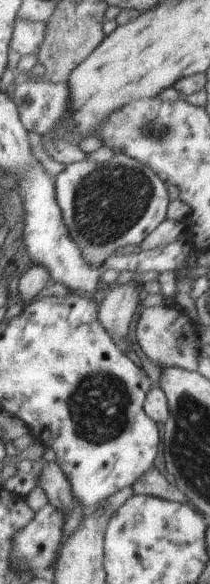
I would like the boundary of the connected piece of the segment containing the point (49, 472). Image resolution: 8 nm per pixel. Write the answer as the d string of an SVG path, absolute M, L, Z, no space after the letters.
M57 461L44 463L38 482L48 493L51 505L62 509L68 517L64 529L65 541L61 545L59 555L68 537L80 527L88 510L74 497L69 478Z

